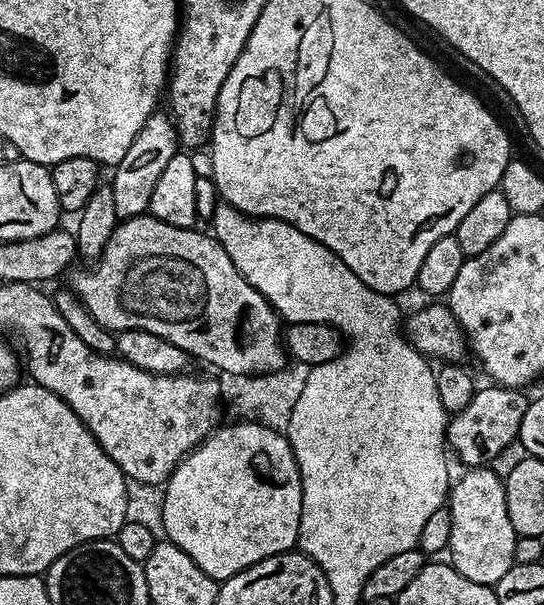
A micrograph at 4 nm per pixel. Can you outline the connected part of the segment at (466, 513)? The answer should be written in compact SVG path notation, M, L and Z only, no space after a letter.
M489 466L463 470L453 480L448 496L451 513L451 537L448 562L468 581L493 587L513 567L518 534L508 521L508 501L504 479Z

